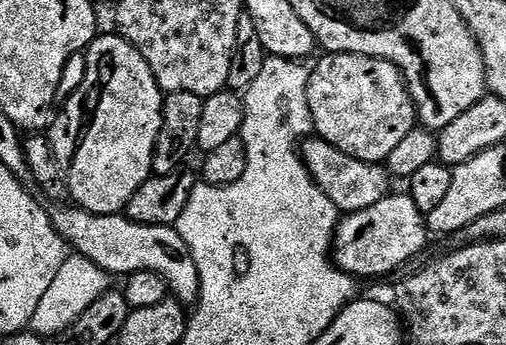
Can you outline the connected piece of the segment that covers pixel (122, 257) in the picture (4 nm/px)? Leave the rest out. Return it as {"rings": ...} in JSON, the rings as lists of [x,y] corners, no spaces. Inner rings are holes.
{"rings":[[[68,204],[53,205],[48,216],[58,236],[65,238],[77,255],[89,258],[109,276],[154,272],[162,276],[171,297],[186,308],[195,307],[200,298],[198,264],[194,264],[194,256],[190,256],[190,248],[186,248],[186,240],[182,240],[175,226],[147,226],[132,222],[123,213],[92,214]]]}

